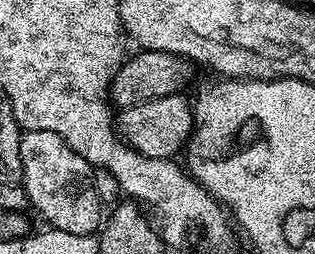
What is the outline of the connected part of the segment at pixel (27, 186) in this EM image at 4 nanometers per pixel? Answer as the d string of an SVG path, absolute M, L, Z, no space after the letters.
M27 131L22 134L19 145L22 158L23 184L29 207L37 210L46 219L48 226L63 233L93 235L103 223L103 204L95 193L93 184L94 168L90 167L59 133Z

